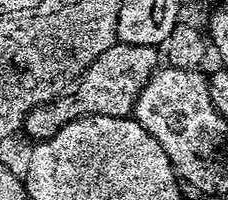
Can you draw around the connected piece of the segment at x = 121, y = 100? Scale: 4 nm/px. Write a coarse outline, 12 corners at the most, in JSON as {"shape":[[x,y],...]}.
{"shape":[[110,45],[24,116],[49,140],[83,116],[132,116],[158,67],[150,46]]}

